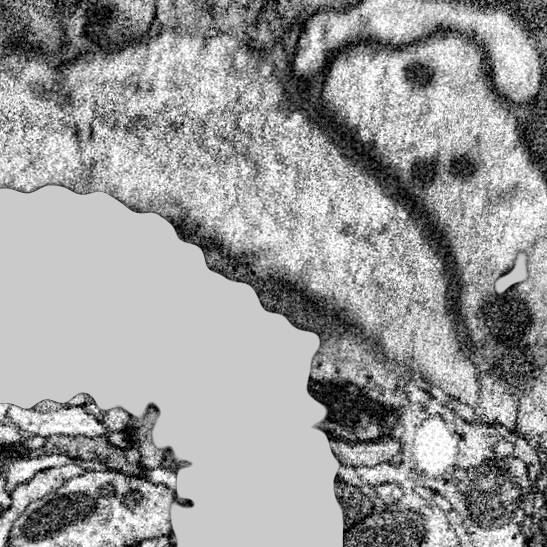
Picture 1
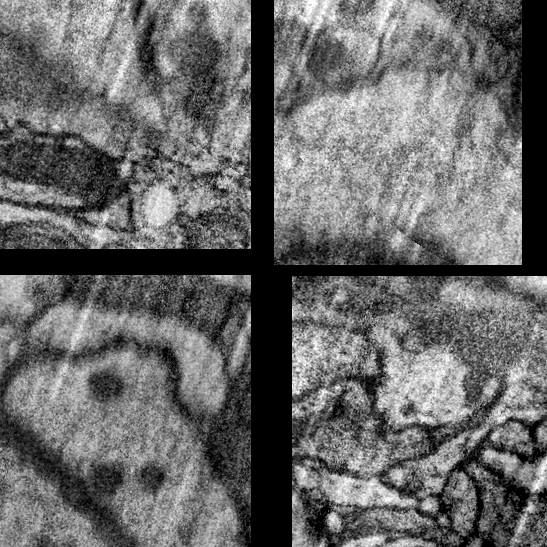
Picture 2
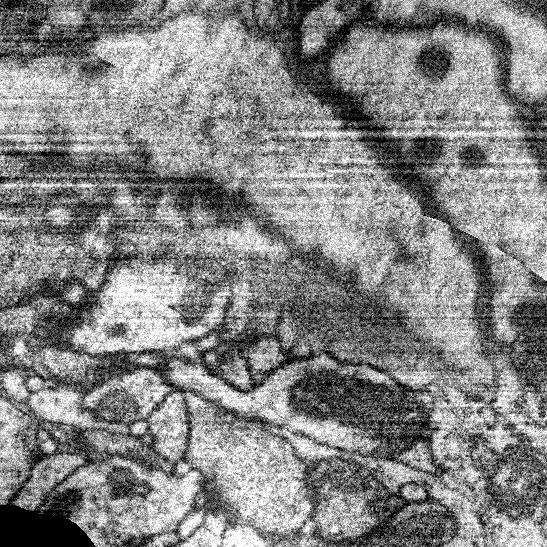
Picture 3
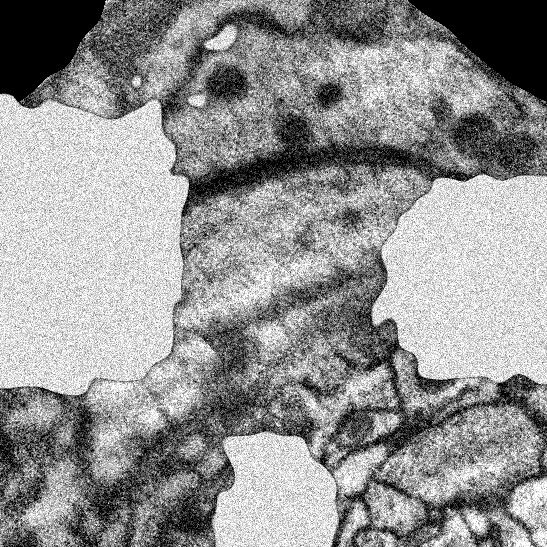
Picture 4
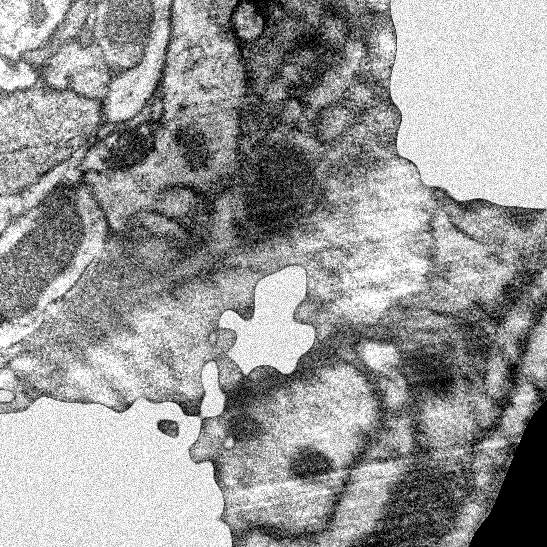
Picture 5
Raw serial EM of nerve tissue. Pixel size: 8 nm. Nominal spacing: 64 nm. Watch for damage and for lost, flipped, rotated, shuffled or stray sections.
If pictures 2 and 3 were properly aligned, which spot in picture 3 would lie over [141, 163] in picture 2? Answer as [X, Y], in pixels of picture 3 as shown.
[440, 402]

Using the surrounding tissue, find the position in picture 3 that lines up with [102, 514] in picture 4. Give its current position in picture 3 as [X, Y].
[36, 138]

